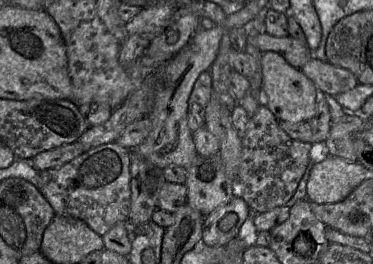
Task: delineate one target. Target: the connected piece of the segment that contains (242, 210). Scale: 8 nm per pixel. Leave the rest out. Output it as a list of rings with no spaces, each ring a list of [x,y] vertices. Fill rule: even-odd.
[[[234,196],[228,203],[204,217],[202,243],[210,247],[227,245],[238,238],[241,227],[251,212],[241,196]]]

